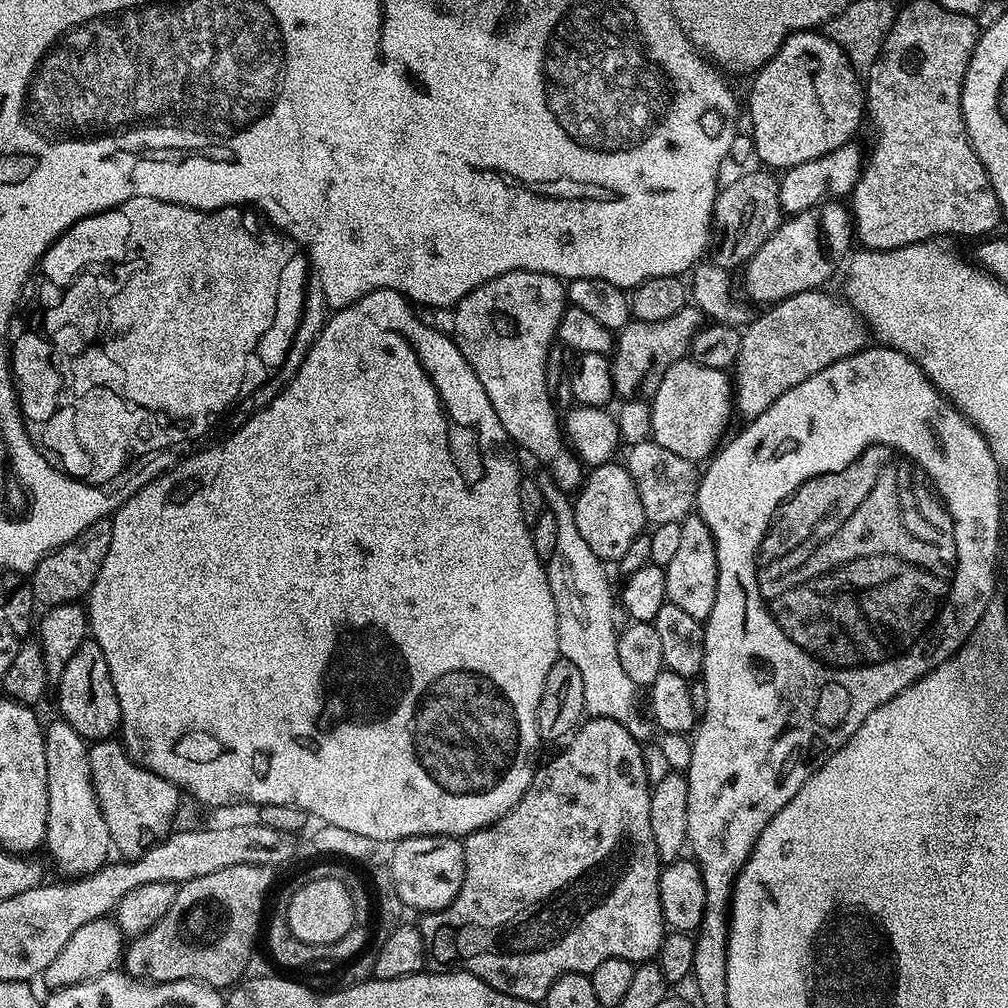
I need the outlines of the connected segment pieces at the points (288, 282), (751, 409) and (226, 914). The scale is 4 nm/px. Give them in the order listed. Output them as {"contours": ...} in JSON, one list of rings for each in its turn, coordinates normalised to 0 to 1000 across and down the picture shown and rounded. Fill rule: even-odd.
{"contours":[[[[235,196],[223,198],[226,204],[230,204],[230,208],[236,208],[238,214],[242,216],[244,224],[250,226],[250,234],[254,236],[256,242],[266,242],[266,236],[284,240],[288,244],[288,252],[284,262],[280,264],[276,278],[274,278],[274,286],[272,286],[272,302],[270,302],[270,312],[276,312],[274,323],[268,327],[268,331],[262,335],[260,341],[260,355],[264,357],[264,371],[268,375],[268,379],[276,379],[281,382],[287,376],[288,368],[291,362],[295,360],[295,339],[296,335],[300,335],[300,323],[305,321],[310,310],[307,305],[308,297],[308,280],[312,280],[312,264],[309,262],[309,249],[306,252],[300,248],[300,240],[296,240],[296,236],[288,234],[282,226],[280,226],[279,217],[275,217],[275,213],[271,212],[265,204],[258,204],[256,200],[244,196],[240,199]]],[[[821,288],[797,290],[775,298],[755,309],[758,311],[735,328],[736,344],[728,366],[728,405],[735,418],[752,415],[780,387],[800,379],[800,375],[819,367],[819,363],[862,344],[863,326],[857,314],[840,297],[817,289]]],[[[237,857],[236,859],[224,859],[224,863],[212,863],[212,867],[200,867],[200,871],[182,874],[175,882],[175,890],[169,899],[169,903],[165,903],[165,907],[148,925],[144,925],[141,929],[134,930],[134,932],[126,938],[125,943],[121,948],[122,963],[140,974],[164,976],[165,974],[173,974],[174,972],[197,972],[198,975],[206,976],[209,980],[215,982],[229,981],[231,977],[243,967],[241,964],[245,962],[246,955],[250,952],[250,939],[254,937],[254,924],[256,924],[257,921],[259,924],[260,921],[258,908],[262,905],[262,892],[265,891],[266,884],[270,881],[270,865],[271,862],[264,857]]]]}

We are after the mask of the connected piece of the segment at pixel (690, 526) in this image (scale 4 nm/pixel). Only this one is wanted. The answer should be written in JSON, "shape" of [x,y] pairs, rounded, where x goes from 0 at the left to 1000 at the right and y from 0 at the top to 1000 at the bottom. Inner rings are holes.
{"shape":[[[690,510],[680,512],[673,527],[675,527],[675,533],[671,536],[671,545],[668,546],[667,553],[659,563],[662,597],[681,605],[686,613],[697,617],[701,615],[704,605],[708,605],[712,577],[710,539],[700,518]]]}

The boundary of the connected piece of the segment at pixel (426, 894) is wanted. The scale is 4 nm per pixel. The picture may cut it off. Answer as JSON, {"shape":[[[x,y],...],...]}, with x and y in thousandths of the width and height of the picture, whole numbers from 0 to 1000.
{"shape":[[[408,829],[394,834],[386,857],[392,881],[404,902],[416,906],[440,902],[453,889],[461,869],[460,838],[453,830]]]}

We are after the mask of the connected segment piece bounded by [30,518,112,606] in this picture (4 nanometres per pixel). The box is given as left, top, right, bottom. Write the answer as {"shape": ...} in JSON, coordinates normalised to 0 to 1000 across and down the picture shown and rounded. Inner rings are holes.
{"shape":[[[104,514],[93,518],[89,523],[80,526],[58,546],[54,546],[42,558],[38,558],[30,568],[32,593],[37,600],[51,601],[54,599],[74,599],[82,596],[97,573],[97,565],[101,565],[101,558],[105,555],[105,546],[109,546],[109,530],[111,529],[110,515]]]}

